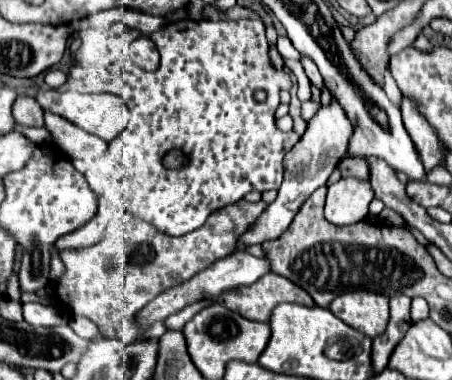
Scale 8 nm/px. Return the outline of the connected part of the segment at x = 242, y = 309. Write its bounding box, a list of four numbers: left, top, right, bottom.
[217,272,315,322]

